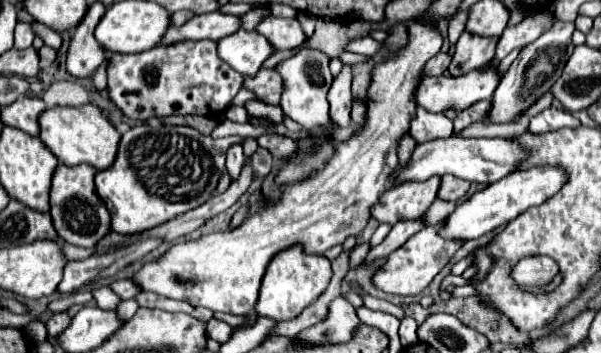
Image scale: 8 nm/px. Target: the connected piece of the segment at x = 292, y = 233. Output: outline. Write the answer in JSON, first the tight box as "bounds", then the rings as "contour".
{"bounds":[132,17,442,315],"contour":[[[420,17],[410,25],[406,49],[390,55],[372,71],[368,121],[364,129],[356,129],[348,141],[336,145],[336,153],[322,173],[314,173],[310,181],[288,185],[274,209],[262,209],[262,213],[246,217],[240,227],[178,243],[160,259],[146,263],[132,277],[142,291],[190,301],[192,305],[202,305],[212,311],[248,315],[258,303],[260,281],[270,259],[282,251],[284,245],[304,245],[310,253],[324,253],[344,243],[348,235],[358,237],[370,219],[368,209],[386,191],[386,181],[398,165],[396,147],[400,137],[410,129],[410,119],[416,109],[414,89],[424,63],[442,47],[442,35],[426,25],[424,19],[426,17]]]}

